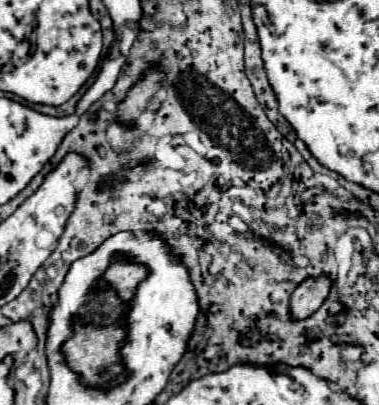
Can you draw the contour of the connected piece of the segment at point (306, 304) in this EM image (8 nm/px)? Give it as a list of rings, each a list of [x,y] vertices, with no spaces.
[[[328,274],[306,278],[298,288],[292,292],[290,306],[292,306],[292,318],[306,318],[312,312],[316,312],[322,302],[328,298],[332,288],[332,280]]]

